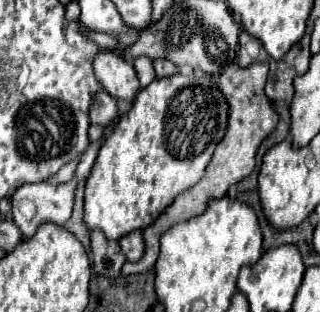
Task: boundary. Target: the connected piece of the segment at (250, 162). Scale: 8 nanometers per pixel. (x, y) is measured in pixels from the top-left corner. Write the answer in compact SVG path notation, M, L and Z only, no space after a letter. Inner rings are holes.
M234 62L234 64L230 64L222 70L222 74L220 74L220 92L224 94L224 98L228 102L228 110L230 110L228 112L226 134L218 142L218 146L214 150L214 156L210 160L210 166L206 166L206 174L198 182L198 186L194 186L194 190L188 190L186 194L180 194L174 200L172 206L168 206L148 228L144 228L146 252L138 262L126 262L124 268L122 268L122 274L152 270L154 262L158 258L158 252L160 252L160 236L164 234L164 230L168 230L170 226L174 226L178 222L186 222L190 218L196 218L196 216L204 214L210 200L214 200L214 198L218 200L218 198L226 196L226 190L232 184L236 184L242 178L252 174L256 150L258 150L260 142L276 128L276 122L278 122L276 108L274 108L272 100L268 100L268 96L264 94L266 76L268 76L268 64L266 62L256 62L256 64L250 64L246 68L242 68Z

